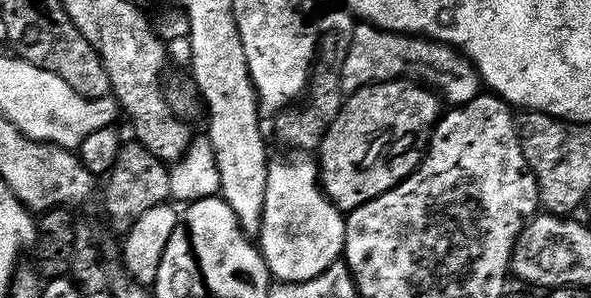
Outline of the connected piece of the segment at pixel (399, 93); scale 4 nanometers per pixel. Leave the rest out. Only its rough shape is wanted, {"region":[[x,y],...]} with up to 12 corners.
{"region":[[409,79],[348,94],[317,152],[344,213],[418,171],[444,114]]}

